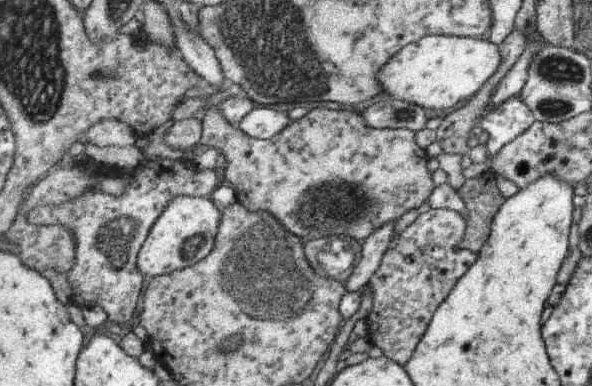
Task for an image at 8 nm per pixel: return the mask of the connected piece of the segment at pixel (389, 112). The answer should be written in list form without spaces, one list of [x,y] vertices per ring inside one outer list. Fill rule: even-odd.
[[[385,98],[363,112],[365,123],[377,129],[409,129],[421,131],[427,125],[427,111],[420,105]]]

